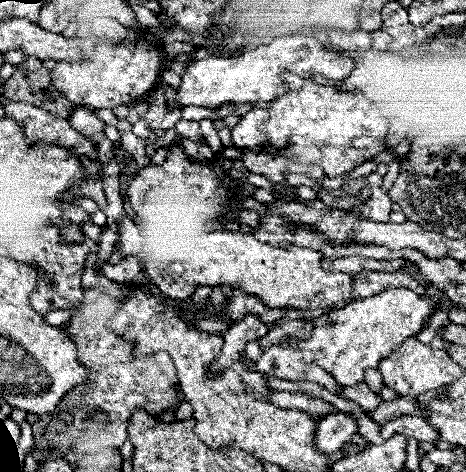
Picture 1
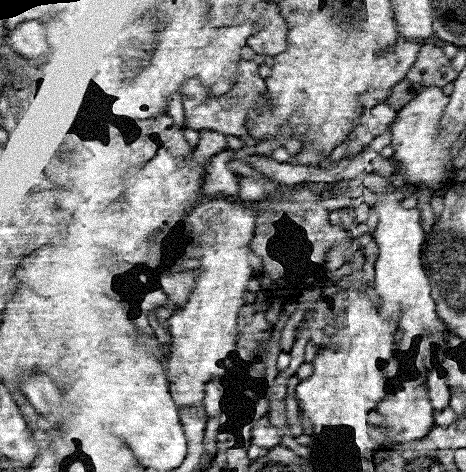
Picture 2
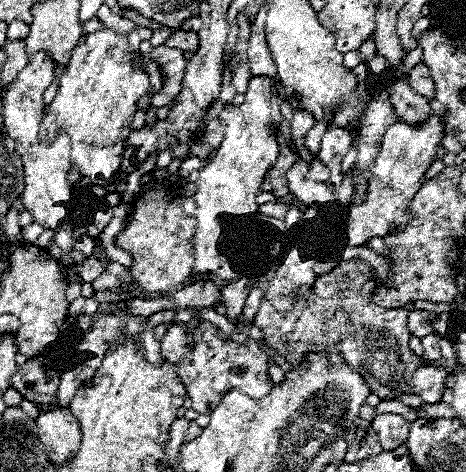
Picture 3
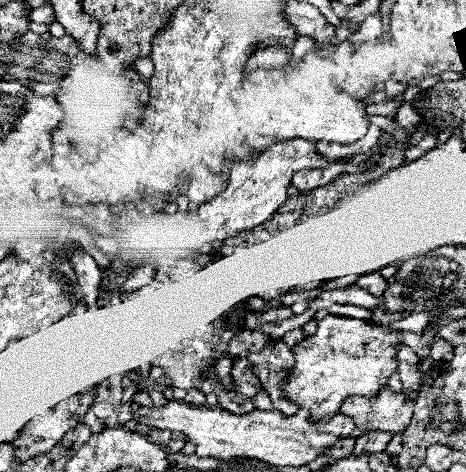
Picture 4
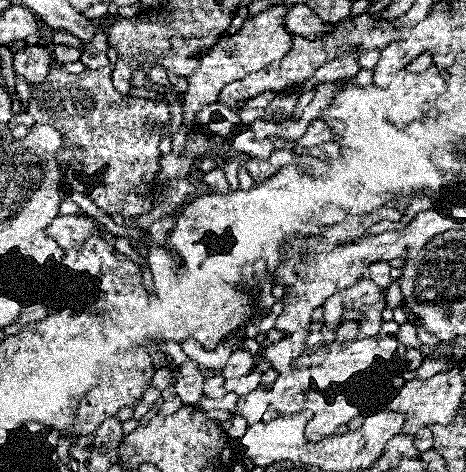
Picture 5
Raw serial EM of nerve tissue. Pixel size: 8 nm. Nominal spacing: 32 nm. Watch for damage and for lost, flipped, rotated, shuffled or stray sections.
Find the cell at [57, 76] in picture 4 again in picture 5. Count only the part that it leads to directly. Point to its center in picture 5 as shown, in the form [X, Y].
[110, 133]

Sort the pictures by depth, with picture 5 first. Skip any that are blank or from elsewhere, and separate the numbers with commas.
5, 3, 1, 2, 4

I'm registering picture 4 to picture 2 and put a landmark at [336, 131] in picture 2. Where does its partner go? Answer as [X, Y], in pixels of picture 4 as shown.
[45, 318]

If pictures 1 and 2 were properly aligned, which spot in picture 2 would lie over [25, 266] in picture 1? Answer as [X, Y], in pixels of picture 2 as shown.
[227, 74]

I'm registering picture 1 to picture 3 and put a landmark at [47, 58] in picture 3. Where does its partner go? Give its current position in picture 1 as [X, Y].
[353, 72]

